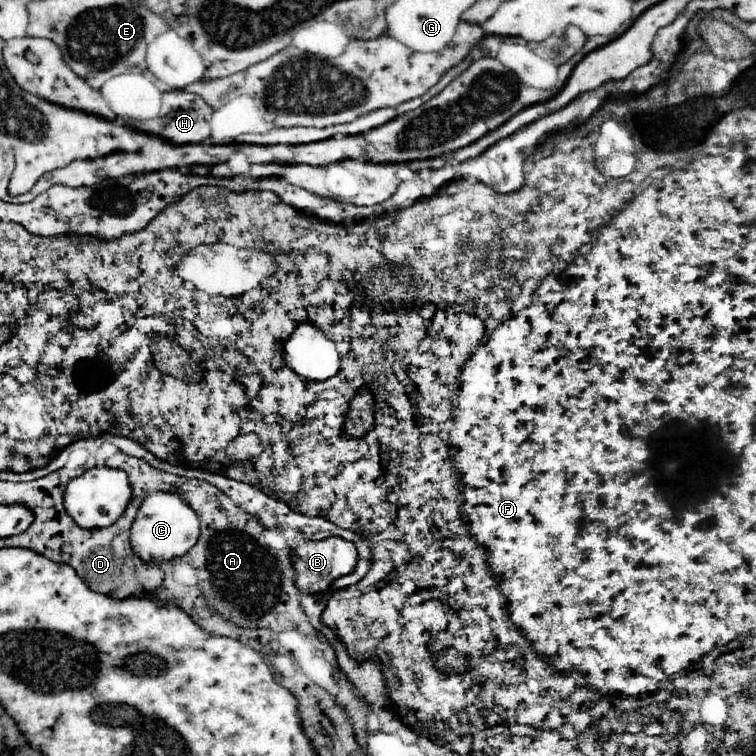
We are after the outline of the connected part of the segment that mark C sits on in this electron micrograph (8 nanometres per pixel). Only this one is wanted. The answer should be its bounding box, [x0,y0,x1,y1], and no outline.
[130,492,200,564]

